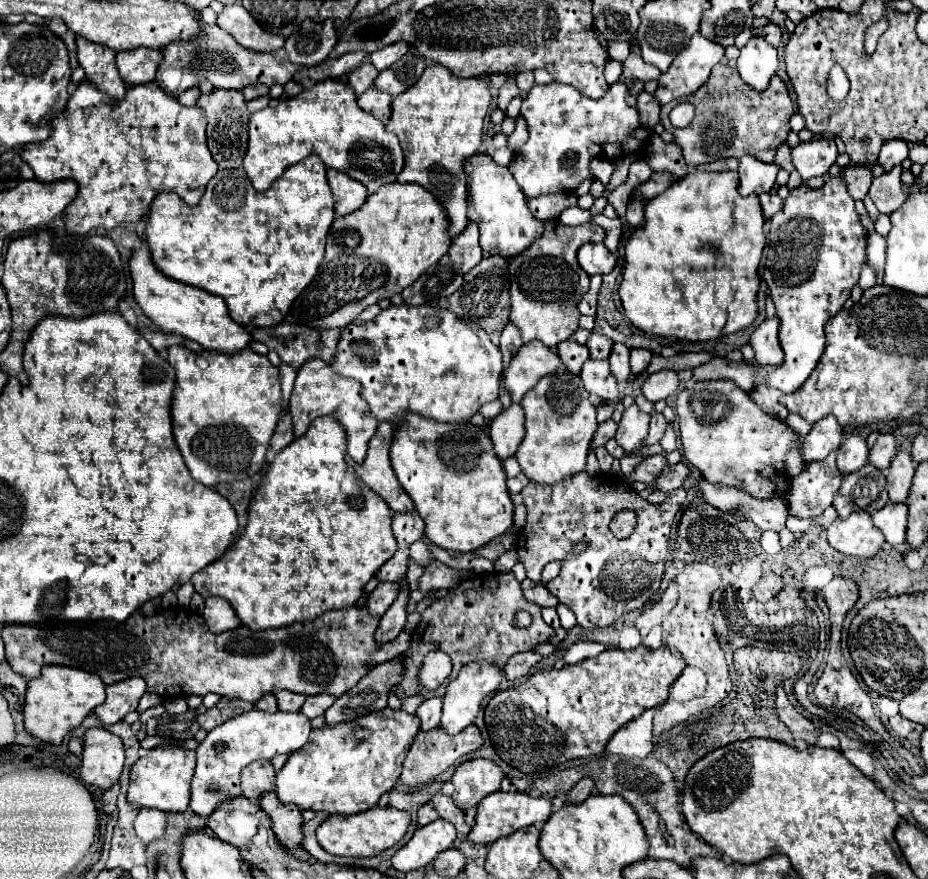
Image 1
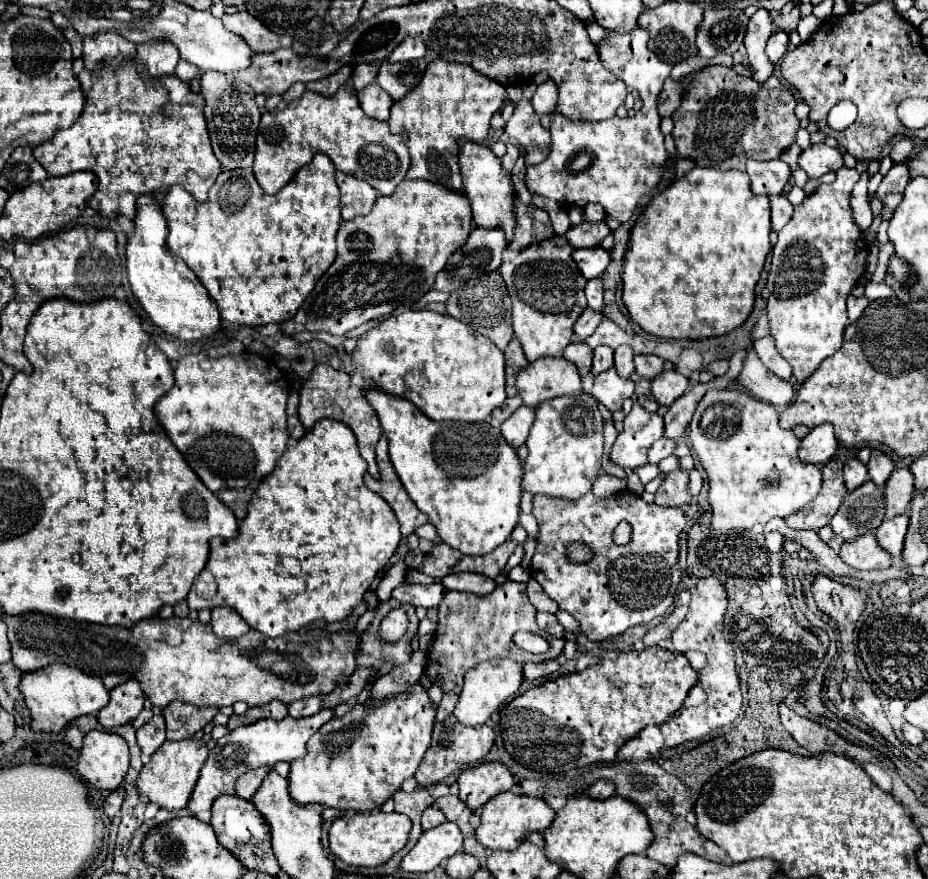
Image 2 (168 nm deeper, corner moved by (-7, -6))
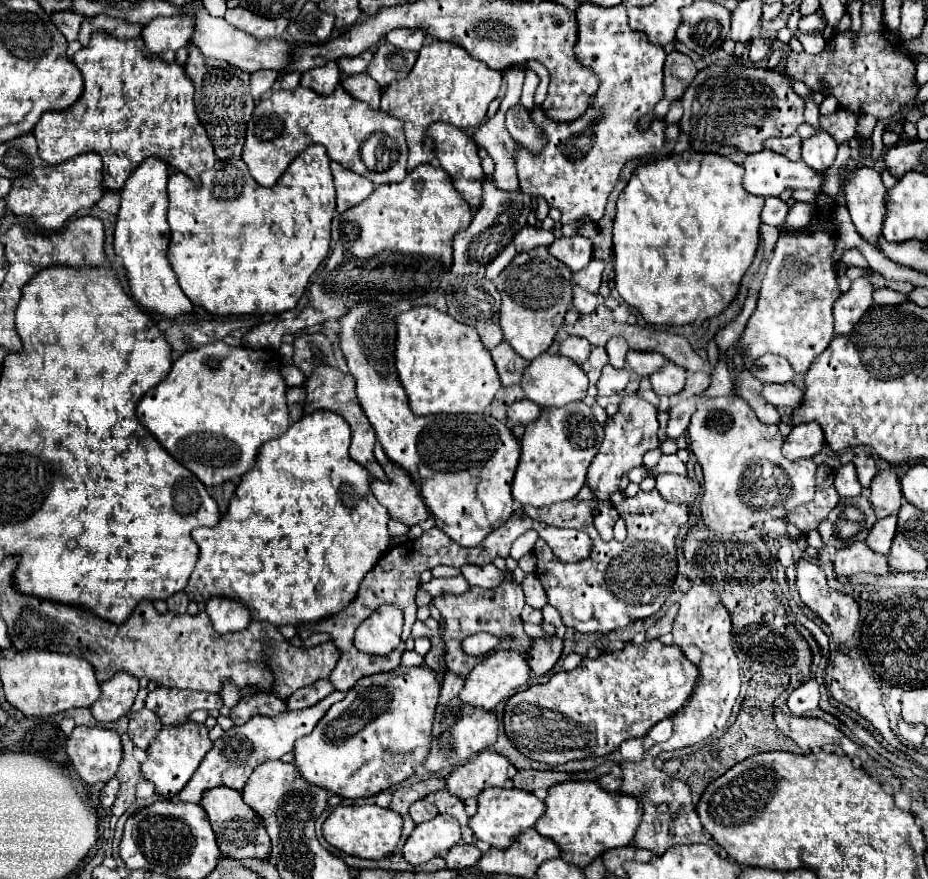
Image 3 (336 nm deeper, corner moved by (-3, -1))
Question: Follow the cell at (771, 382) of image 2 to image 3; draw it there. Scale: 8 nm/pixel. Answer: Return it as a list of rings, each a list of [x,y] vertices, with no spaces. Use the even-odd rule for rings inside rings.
[[[787,383],[787,385],[765,385],[763,389],[763,397],[767,403],[785,409],[785,411],[793,411],[801,405],[803,401],[803,387],[795,385],[795,383]]]

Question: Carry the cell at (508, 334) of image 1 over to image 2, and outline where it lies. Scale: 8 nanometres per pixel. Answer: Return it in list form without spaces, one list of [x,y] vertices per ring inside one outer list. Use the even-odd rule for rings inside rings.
[[[513,338],[509,342],[509,346],[503,350],[503,354],[505,354],[505,368],[507,368],[507,396],[515,396],[517,394],[517,390],[515,390],[515,376],[529,362],[527,362],[527,358],[525,358],[517,338]]]

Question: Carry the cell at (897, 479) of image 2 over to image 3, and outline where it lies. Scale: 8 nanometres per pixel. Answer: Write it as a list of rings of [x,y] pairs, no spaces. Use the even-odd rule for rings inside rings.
[[[891,469],[877,473],[873,479],[873,485],[869,489],[871,489],[869,501],[873,505],[877,519],[899,513],[899,507],[903,503],[903,493],[901,493],[901,485]]]

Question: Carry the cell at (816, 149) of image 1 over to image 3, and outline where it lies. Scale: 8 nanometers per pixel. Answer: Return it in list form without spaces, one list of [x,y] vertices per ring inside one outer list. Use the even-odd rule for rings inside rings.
[[[817,131],[813,137],[803,141],[803,161],[811,167],[815,167],[815,171],[827,171],[833,161],[837,157],[837,141],[825,133],[825,131]]]

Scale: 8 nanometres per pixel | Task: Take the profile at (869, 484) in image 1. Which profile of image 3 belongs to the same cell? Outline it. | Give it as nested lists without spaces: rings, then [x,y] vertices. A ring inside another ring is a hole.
[[[865,495],[839,499],[839,505],[819,525],[819,533],[825,545],[843,549],[853,545],[855,541],[865,541],[875,521],[877,517]]]

